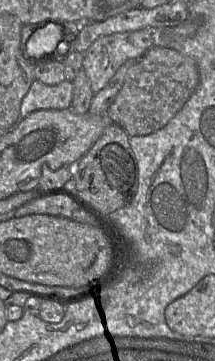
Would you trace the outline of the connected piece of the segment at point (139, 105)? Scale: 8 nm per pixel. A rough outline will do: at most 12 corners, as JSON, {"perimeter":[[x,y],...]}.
{"perimeter":[[151,47],[107,114],[129,136],[164,127],[199,84],[195,61]]}

